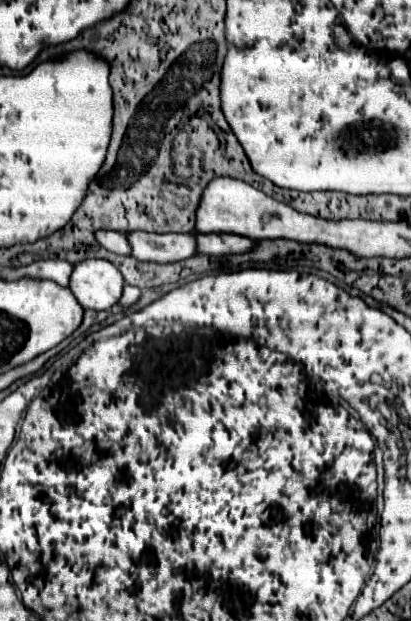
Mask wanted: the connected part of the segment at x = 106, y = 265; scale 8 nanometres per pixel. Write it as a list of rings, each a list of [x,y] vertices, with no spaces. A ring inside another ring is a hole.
[[[86,259],[74,265],[70,291],[84,309],[110,309],[122,295],[124,279],[120,271],[104,259]]]

